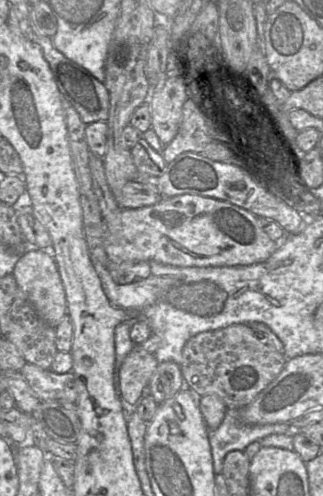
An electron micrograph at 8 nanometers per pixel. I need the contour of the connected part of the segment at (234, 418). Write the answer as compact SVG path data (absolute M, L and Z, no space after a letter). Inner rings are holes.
M227 408L221 424L216 429L209 430L215 474L221 474L227 453L233 450L243 451L250 443L271 434L285 434L283 431L290 427L293 427L292 423L244 424L240 419L240 409Z

